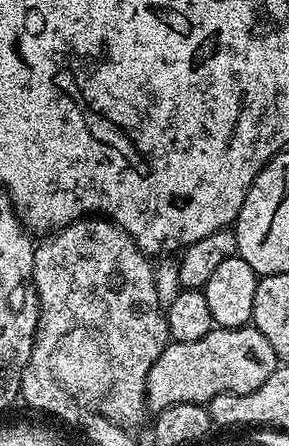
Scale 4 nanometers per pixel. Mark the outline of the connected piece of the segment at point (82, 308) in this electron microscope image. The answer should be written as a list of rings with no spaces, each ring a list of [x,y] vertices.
[[[85,218],[67,224],[65,228],[55,229],[51,234],[45,235],[44,240],[35,245],[34,266],[32,267],[32,287],[36,300],[40,303],[36,337],[30,358],[22,370],[20,379],[19,399],[25,400],[32,408],[40,412],[49,412],[52,416],[64,416],[71,408],[89,408],[88,412],[97,416],[104,416],[112,423],[116,423],[125,430],[135,430],[144,420],[146,413],[146,374],[150,374],[150,366],[158,362],[158,354],[170,343],[168,323],[164,317],[164,308],[161,307],[158,292],[155,289],[155,270],[153,261],[141,248],[136,245],[134,238],[126,230],[122,230],[116,223],[107,218]]]

